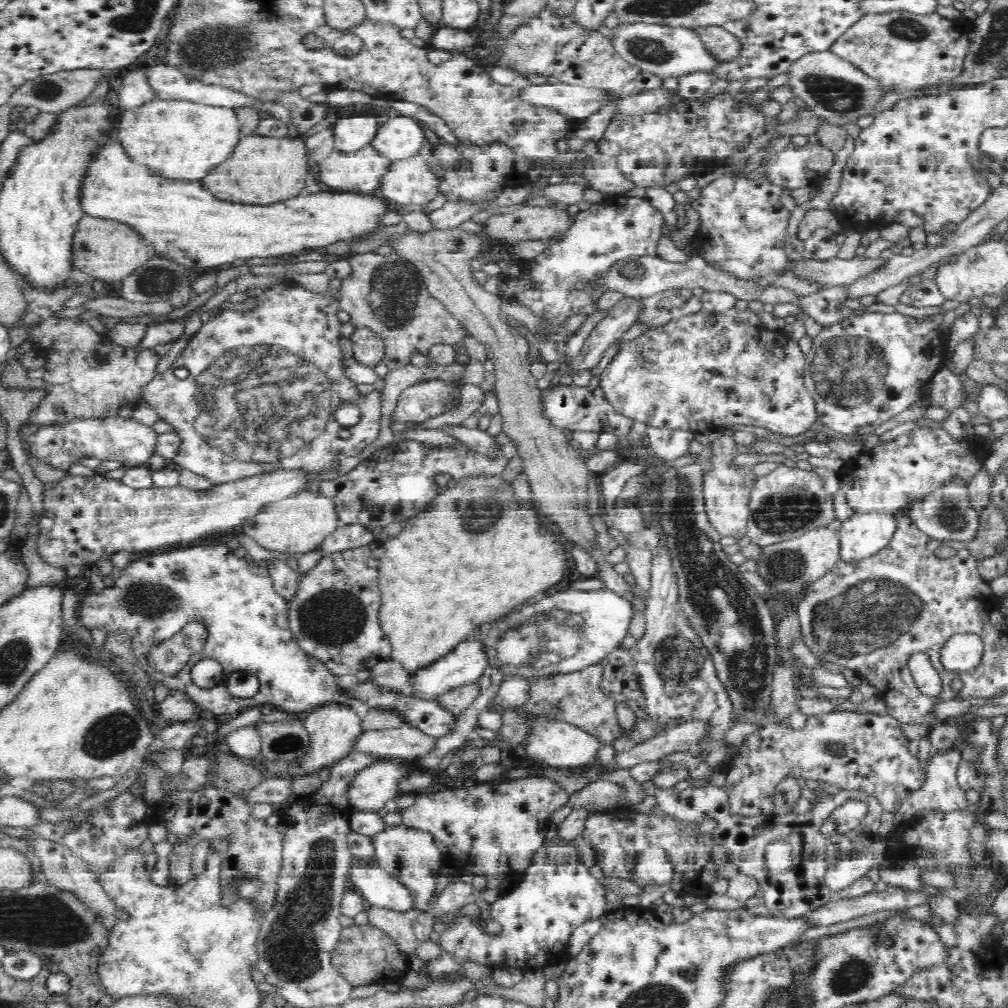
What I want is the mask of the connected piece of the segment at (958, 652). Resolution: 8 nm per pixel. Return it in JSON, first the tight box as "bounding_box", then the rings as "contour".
{"bounding_box":[940,634,983,671],"contour":[[[954,634],[944,644],[940,658],[948,671],[969,671],[977,668],[983,657],[980,638],[975,634]]]}

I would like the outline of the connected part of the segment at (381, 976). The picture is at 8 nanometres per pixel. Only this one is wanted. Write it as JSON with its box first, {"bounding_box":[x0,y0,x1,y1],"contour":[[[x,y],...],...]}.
{"bounding_box":[333,926,413,987],"contour":[[[368,926],[343,928],[341,942],[333,953],[334,969],[350,987],[370,986],[370,984],[398,984],[406,973],[413,971],[412,957],[402,953],[399,947],[384,931]]]}

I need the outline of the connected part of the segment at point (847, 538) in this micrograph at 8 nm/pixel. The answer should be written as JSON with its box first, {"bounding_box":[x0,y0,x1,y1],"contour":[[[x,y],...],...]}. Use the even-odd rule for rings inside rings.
{"bounding_box":[840,512,898,562],"contour":[[[857,512],[842,522],[840,560],[854,562],[885,550],[898,531],[898,514]]]}

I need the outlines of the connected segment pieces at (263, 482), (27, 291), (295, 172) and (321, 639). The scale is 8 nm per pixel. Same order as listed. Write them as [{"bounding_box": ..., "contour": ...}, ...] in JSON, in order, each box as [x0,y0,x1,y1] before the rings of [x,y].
[{"bounding_box":[26,470,312,570],"contour":[[[278,470],[272,474],[254,476],[238,483],[214,485],[208,490],[193,490],[179,484],[173,488],[154,486],[152,489],[138,489],[123,484],[121,480],[106,478],[101,474],[94,476],[66,474],[62,480],[42,486],[42,508],[40,512],[32,512],[26,526],[36,528],[36,538],[34,538],[36,554],[50,568],[58,570],[92,568],[98,566],[98,562],[102,560],[112,560],[114,556],[124,554],[132,556],[133,560],[142,560],[190,548],[192,542],[204,540],[212,534],[228,532],[233,528],[240,529],[246,519],[254,517],[268,504],[306,491],[307,480],[312,477],[304,473],[286,473]]]},{"bounding_box":[18,277,161,428],"contour":[[[20,277],[18,278],[22,283],[24,297],[28,300],[28,314],[26,314],[26,318],[22,318],[22,324],[38,322],[38,327],[32,328],[29,334],[33,336],[33,340],[40,343],[40,350],[50,348],[52,352],[52,354],[46,354],[47,360],[44,366],[47,372],[47,375],[44,376],[46,387],[52,389],[52,394],[28,416],[28,423],[41,426],[41,428],[64,428],[66,424],[72,424],[72,422],[119,416],[122,408],[134,409],[144,401],[143,391],[156,379],[158,366],[160,366],[161,356],[154,349],[142,346],[133,349],[122,348],[102,341],[101,335],[94,332],[86,322],[56,318],[53,313],[64,308],[64,301],[78,293],[74,285],[69,285],[54,294],[47,294],[47,292],[31,290]]]},{"bounding_box":[200,136,309,206],"contour":[[[260,136],[242,138],[234,156],[226,164],[222,164],[202,179],[200,184],[214,198],[230,202],[230,204],[246,204],[246,206],[272,206],[280,202],[288,202],[305,194],[306,176],[308,174],[309,153],[300,139],[278,141],[264,139]]]},{"bounding_box":[289,544,390,676],"contour":[[[378,544],[327,554],[314,570],[302,574],[289,601],[292,638],[304,654],[318,659],[338,676],[372,671],[378,662],[385,662],[390,656],[389,640],[378,623],[381,606],[379,567],[385,554],[385,549]]]}]

